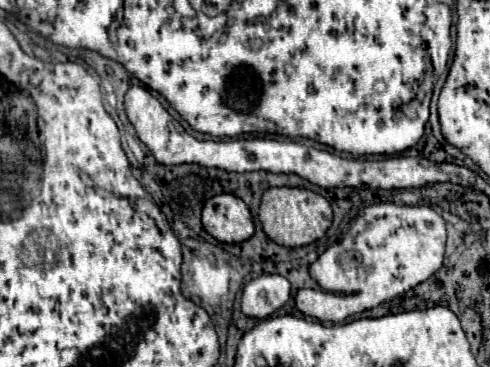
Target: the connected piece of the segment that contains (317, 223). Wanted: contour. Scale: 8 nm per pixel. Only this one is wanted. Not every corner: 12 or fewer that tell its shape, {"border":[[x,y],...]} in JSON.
{"border":[[268,188],[258,218],[270,240],[324,236],[332,206],[306,188]]}

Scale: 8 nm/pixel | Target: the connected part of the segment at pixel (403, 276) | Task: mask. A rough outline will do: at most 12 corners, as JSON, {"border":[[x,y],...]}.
{"border":[[372,204],[308,272],[372,309],[428,280],[446,222]]}

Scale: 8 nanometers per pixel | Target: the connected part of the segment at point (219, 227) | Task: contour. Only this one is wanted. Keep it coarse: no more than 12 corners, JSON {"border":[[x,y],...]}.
{"border":[[218,194],[202,208],[204,230],[220,242],[254,234],[248,206]]}

